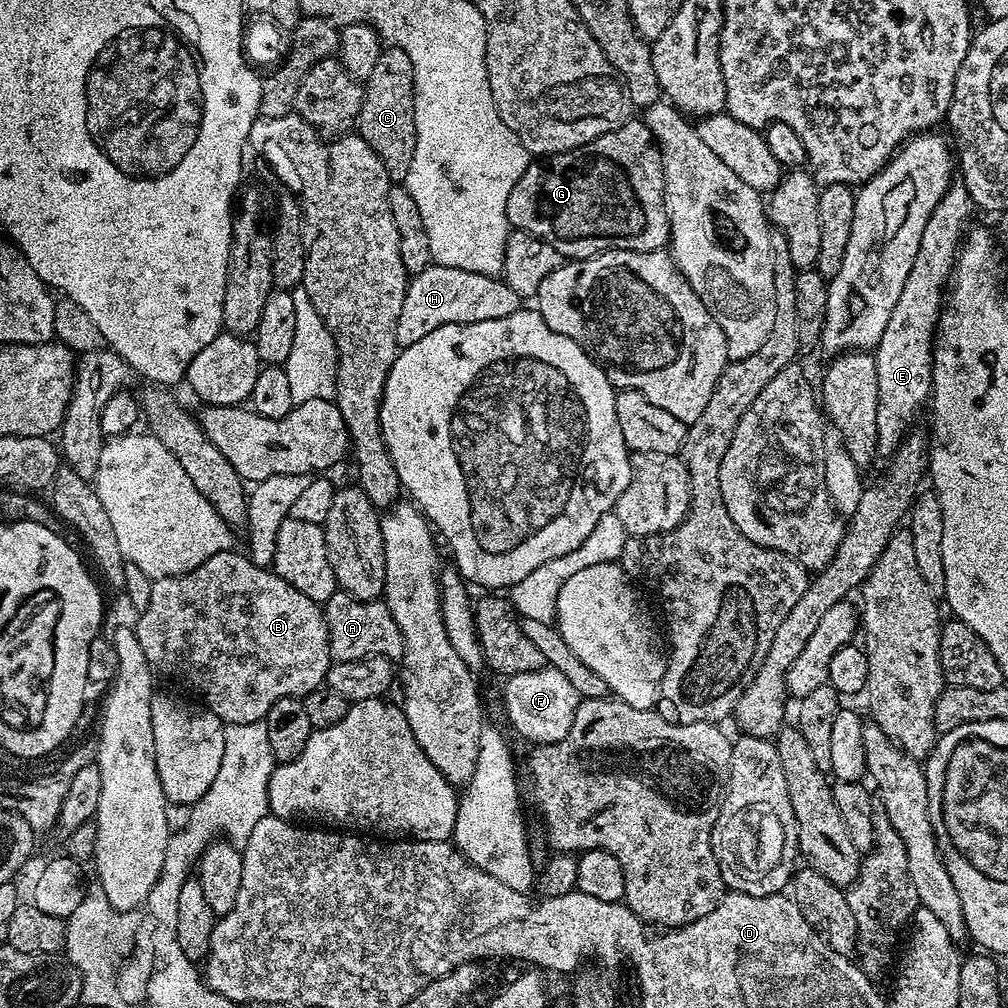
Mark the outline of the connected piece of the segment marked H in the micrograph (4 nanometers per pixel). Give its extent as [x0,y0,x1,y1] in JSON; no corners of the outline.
[396,263,521,348]

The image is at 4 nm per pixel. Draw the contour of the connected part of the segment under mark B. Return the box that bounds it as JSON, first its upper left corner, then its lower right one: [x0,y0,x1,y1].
[134,550,334,724]

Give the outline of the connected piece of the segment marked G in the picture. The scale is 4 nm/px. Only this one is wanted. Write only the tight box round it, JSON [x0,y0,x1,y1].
[506,118,670,260]

